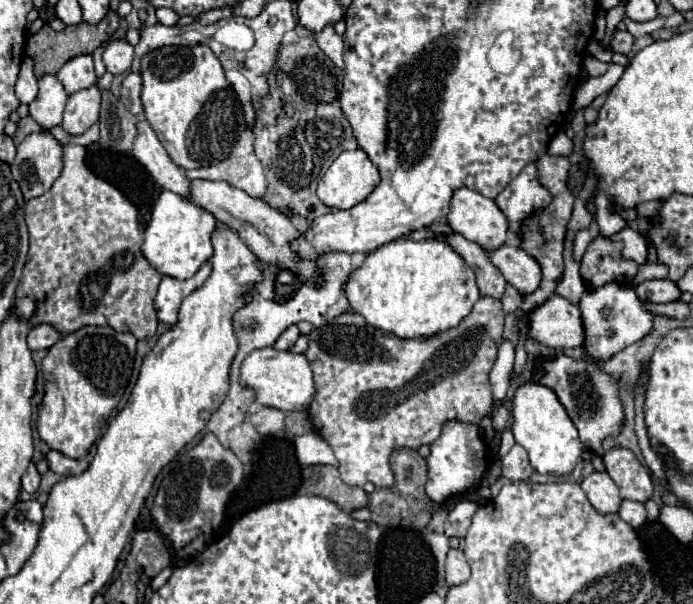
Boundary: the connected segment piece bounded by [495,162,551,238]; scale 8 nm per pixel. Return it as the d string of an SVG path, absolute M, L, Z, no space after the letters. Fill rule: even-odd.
M531 162L515 180L511 180L511 184L507 184L507 188L495 198L495 202L507 216L509 230L519 238L519 228L523 226L523 222L551 202L551 192L547 192L547 188L539 184L535 162Z

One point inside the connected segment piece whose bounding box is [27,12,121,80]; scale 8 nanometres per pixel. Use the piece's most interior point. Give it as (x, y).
(49, 50)

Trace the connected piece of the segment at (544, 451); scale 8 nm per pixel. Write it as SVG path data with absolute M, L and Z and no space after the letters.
M527 382L515 390L511 430L515 442L527 450L529 462L539 474L567 476L573 472L573 468L577 466L577 462L585 452L585 446L579 440L579 432L575 424L569 420L565 408L559 404L555 392L537 382Z

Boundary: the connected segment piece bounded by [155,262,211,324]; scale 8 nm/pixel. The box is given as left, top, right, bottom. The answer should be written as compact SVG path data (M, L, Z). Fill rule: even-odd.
M205 262L199 268L199 272L189 280L177 280L177 278L171 278L171 276L163 276L161 284L159 284L159 292L155 296L157 318L161 322L175 324L183 298L187 298L195 288L199 288L207 280L209 274L211 274L211 262Z

